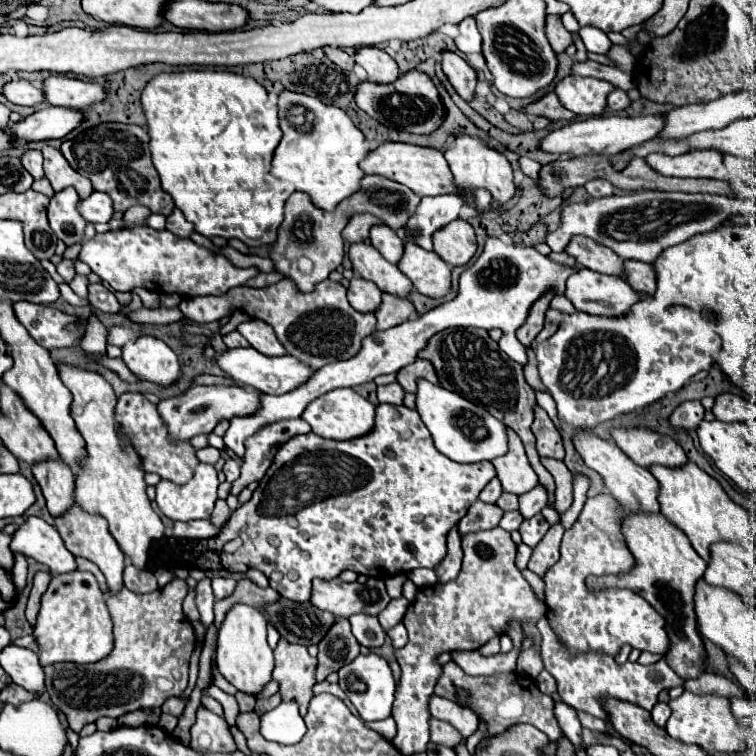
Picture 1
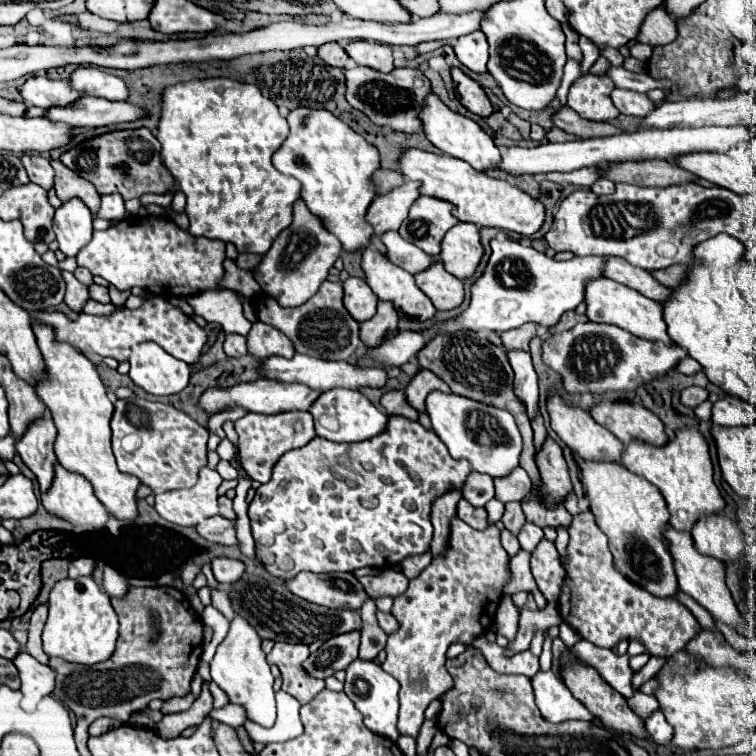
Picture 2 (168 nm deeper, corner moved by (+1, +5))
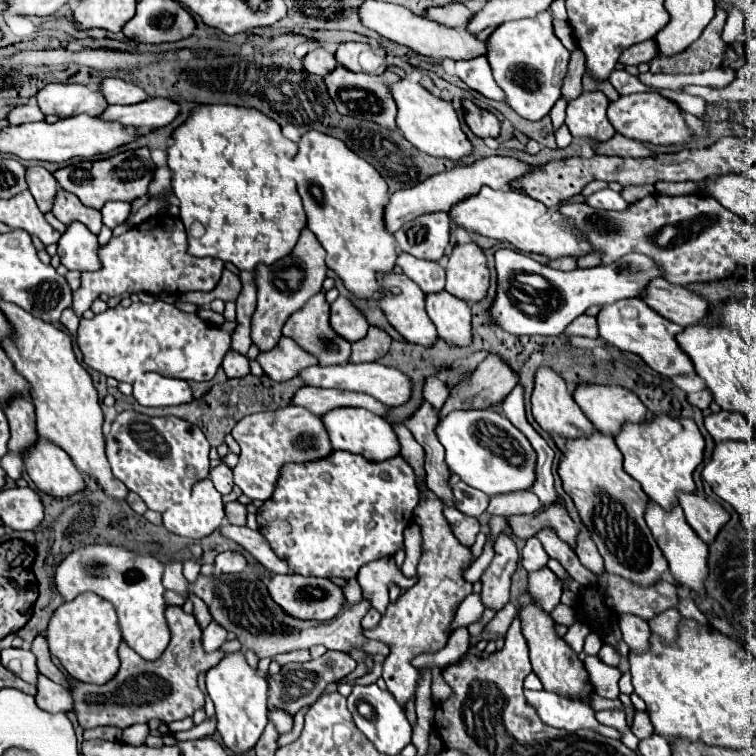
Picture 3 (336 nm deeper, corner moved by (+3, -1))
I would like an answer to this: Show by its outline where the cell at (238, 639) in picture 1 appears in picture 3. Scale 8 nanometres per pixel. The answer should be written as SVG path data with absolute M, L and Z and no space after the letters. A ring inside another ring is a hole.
M234 651L222 657L222 661L208 669L206 673L206 689L216 707L218 731L224 739L224 745L240 755L256 745L264 727L268 725L268 683L266 677L252 669L244 657L244 651Z

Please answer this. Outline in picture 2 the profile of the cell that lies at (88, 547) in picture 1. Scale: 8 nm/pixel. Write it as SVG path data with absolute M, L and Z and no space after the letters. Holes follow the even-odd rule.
M58 465L50 491L42 493L42 505L52 515L72 525L102 529L108 521L108 511L94 495L88 479L74 471L66 471L62 465Z

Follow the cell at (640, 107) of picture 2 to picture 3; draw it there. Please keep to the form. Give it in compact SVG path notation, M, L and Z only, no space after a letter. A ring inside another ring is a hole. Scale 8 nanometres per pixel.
M658 91L622 95L608 105L608 119L618 133L636 141L650 141L656 145L680 145L690 139L690 129L678 113L678 107Z

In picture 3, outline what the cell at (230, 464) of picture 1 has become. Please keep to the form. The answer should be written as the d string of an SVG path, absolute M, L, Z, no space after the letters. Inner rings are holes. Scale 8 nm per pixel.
M220 463L220 465L214 467L214 469L210 469L210 479L212 479L214 487L216 487L222 495L230 493L232 487L234 487L234 483L232 483L232 469L226 467L224 463Z

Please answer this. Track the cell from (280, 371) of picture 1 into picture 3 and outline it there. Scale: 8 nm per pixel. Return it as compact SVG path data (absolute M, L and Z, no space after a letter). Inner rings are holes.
M346 363L346 365L332 365L332 367L306 367L300 371L298 375L306 385L314 385L314 387L332 387L332 389L344 389L344 391L358 391L358 393L366 393L374 399L378 399L380 403L392 407L392 405L402 405L408 401L412 385L410 379L392 367L380 365L380 363Z

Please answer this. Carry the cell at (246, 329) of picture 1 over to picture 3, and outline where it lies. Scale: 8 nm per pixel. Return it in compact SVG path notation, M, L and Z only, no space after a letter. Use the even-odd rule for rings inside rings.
M280 337L280 341L270 351L260 351L256 361L264 369L264 373L274 381L286 381L300 373L300 369L310 367L316 359L302 351L292 339Z

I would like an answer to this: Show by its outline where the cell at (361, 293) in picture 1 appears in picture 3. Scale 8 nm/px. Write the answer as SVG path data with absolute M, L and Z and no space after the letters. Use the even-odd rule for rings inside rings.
M338 297L332 303L330 321L332 321L332 327L336 329L336 333L340 333L340 337L348 339L350 343L366 337L368 321L366 321L364 313L348 297Z

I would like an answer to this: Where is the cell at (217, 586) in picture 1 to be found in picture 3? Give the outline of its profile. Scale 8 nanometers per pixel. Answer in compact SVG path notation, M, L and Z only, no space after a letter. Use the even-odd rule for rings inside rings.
M224 551L224 553L216 555L216 561L214 561L214 573L216 573L216 575L242 573L244 569L246 569L246 559L244 559L242 553Z

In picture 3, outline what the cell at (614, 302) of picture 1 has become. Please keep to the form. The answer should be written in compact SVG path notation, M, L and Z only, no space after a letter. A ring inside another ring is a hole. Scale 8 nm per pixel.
M622 299L618 303L610 303L604 305L600 309L600 313L596 315L598 319L598 329L600 329L600 337L604 341L608 341L610 345L622 349L622 351L630 351L640 355L654 371L666 375L666 377L674 377L674 375L684 375L694 371L694 365L690 361L690 357L678 347L676 343L676 333L682 331L680 325L660 317L656 311L652 311L648 305L644 305L644 301L640 299Z

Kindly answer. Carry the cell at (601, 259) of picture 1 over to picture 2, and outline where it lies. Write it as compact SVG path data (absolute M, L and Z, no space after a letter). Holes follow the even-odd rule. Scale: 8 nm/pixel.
M608 257L604 273L606 273L606 277L610 277L610 279L626 285L626 287L636 289L638 293L642 293L642 295L646 295L658 303L664 303L672 295L672 289L658 283L650 271L634 267L634 265L630 265L618 257Z

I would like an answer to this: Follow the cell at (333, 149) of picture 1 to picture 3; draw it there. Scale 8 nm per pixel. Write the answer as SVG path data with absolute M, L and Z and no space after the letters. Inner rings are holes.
M306 131L298 139L298 153L290 159L290 169L286 169L286 177L292 177L298 185L298 193L304 201L304 211L308 217L308 229L318 237L322 247L326 249L326 265L338 273L344 285L362 299L378 299L376 273L392 271L396 265L396 239L384 229L384 205L388 203L388 187L382 175L360 155L356 155L344 141L330 137L320 131Z

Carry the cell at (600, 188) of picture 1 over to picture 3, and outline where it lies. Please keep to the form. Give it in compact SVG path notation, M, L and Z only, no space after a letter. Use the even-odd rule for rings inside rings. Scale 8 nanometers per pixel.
M602 189L602 191L596 191L594 195L590 195L588 199L588 205L596 207L596 209L624 209L628 203L622 199L620 193L612 191L612 189Z

